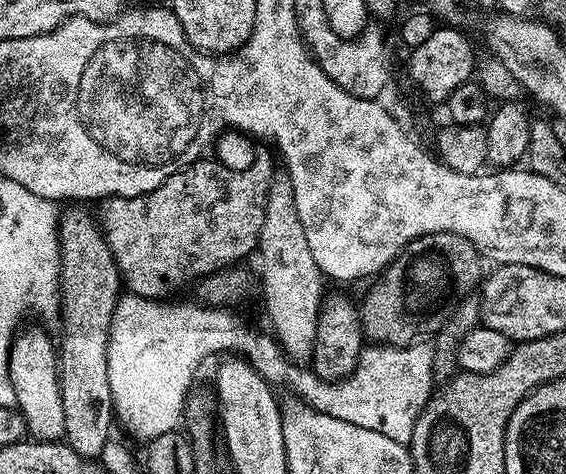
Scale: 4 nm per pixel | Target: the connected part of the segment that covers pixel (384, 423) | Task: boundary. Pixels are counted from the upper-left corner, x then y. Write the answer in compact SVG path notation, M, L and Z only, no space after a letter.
M418 341L409 347L367 346L354 366L354 372L333 381L320 379L317 375L310 379L314 371L304 369L302 391L314 399L314 405L318 403L315 409L324 414L372 429L393 441L409 444L416 421L436 387L434 351L426 343L429 342Z

